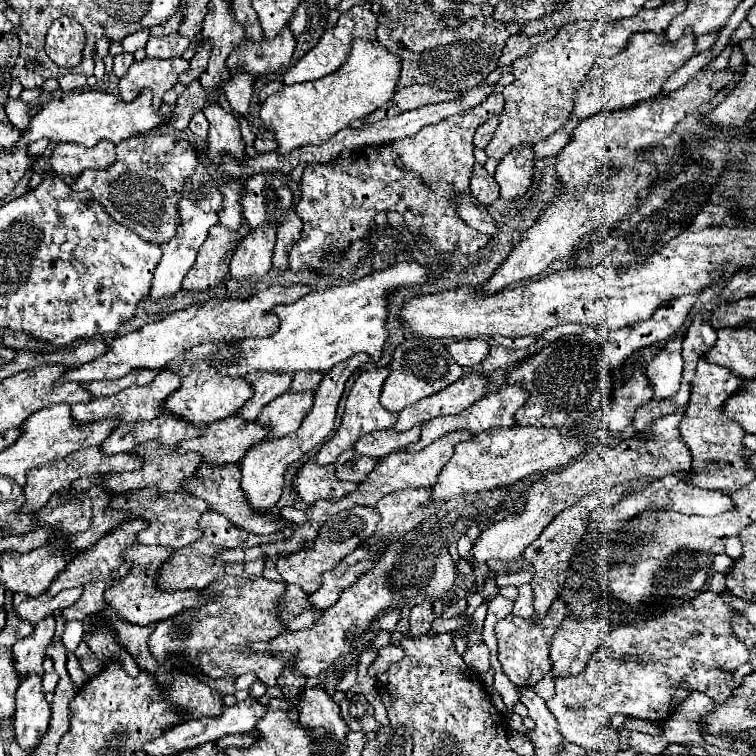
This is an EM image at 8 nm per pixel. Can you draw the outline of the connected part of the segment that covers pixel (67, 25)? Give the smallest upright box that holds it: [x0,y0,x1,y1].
[46,16,86,68]

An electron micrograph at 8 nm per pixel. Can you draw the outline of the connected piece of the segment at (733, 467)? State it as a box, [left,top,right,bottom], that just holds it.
[678,356,754,490]

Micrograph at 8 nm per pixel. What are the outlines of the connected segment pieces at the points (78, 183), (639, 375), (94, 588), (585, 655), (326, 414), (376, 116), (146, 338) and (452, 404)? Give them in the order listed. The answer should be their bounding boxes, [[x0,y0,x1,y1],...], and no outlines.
[[70,134,198,244],[600,368,652,436],[62,582,114,620],[550,616,608,678],[240,354,368,514],[364,86,460,124],[56,286,310,384],[392,374,488,432]]

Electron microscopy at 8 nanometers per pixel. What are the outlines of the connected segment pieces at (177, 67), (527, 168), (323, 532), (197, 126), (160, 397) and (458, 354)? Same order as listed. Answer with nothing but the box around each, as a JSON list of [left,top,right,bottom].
[[120,58,188,108],[494,146,534,200],[276,508,378,594],[190,110,208,140],[72,370,180,424],[446,340,490,368]]

